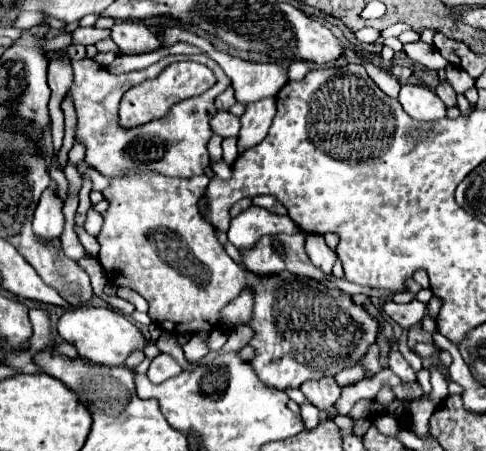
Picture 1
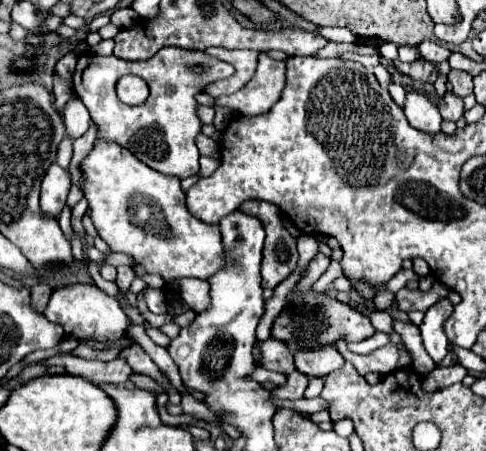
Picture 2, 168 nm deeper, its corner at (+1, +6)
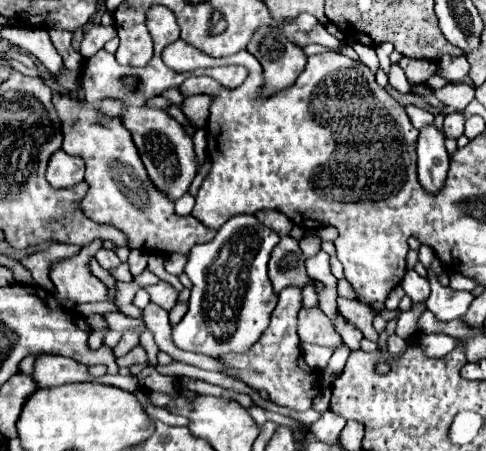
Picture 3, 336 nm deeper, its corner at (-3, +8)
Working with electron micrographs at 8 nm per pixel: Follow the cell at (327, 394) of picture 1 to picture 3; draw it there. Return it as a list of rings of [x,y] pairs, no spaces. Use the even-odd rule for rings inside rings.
[[[302,308],[298,314],[298,336],[300,342],[326,346],[326,348],[340,348],[344,346],[344,340],[334,330],[332,322],[318,310],[318,308]]]

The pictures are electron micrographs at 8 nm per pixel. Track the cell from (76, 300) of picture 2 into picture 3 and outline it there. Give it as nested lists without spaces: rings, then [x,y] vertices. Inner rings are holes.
[[[96,238],[92,244],[84,246],[78,256],[60,260],[50,266],[50,280],[56,286],[56,302],[64,306],[66,302],[72,304],[88,304],[88,302],[110,302],[108,286],[96,278],[88,270],[88,260],[102,248],[102,238]]]

